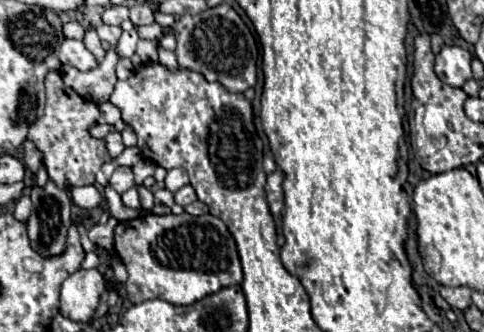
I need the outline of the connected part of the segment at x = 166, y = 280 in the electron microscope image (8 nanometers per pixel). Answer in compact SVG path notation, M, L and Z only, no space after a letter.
M145 215L121 221L115 227L115 253L129 277L125 291L131 303L163 299L173 305L191 305L205 295L243 281L237 245L227 225L215 215Z

